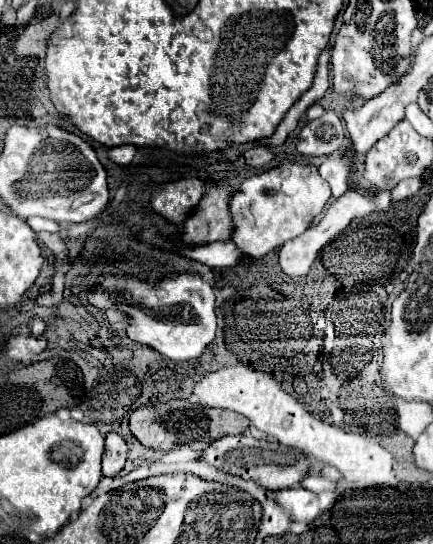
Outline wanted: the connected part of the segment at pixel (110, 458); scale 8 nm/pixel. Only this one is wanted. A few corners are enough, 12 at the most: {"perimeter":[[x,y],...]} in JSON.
{"perimeter":[[107,433],[103,475],[115,477],[127,459],[127,443]]}

